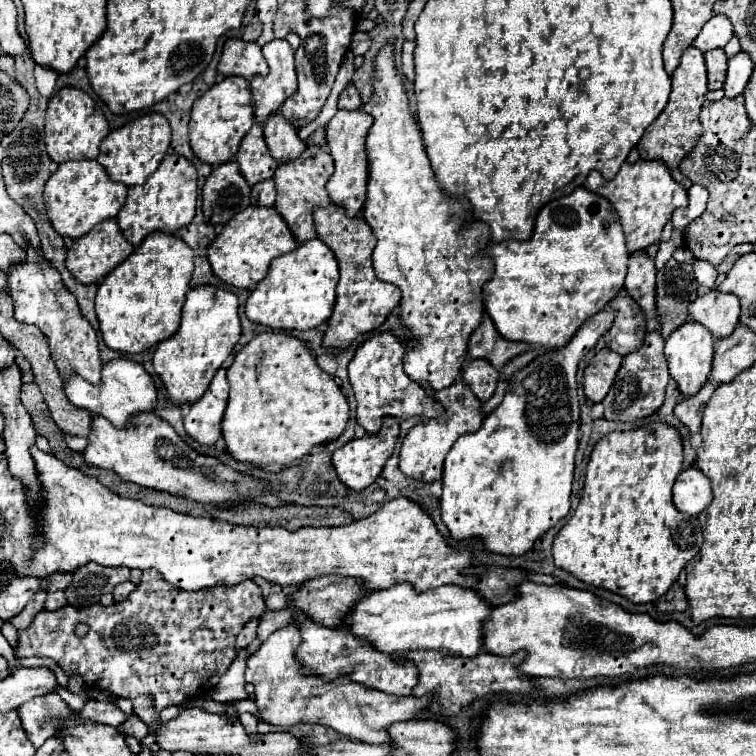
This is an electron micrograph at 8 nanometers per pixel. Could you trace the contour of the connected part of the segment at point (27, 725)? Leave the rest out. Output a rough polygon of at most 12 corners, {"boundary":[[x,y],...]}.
{"boundary":[[56,693],[16,711],[38,749],[56,733],[70,707]]}

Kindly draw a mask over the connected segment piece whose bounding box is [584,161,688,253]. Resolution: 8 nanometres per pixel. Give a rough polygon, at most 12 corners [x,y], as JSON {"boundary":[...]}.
{"boundary":[[658,161],[624,163],[588,191],[616,209],[628,253],[660,243],[688,195]]}

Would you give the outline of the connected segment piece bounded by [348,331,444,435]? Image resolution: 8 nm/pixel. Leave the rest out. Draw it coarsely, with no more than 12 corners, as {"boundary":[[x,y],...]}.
{"boundary":[[384,331],[348,365],[368,435],[380,419],[438,417],[402,367],[406,345]]}

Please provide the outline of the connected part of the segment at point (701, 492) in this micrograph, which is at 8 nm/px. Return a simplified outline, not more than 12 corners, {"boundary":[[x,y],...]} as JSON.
{"boundary":[[696,467],[674,483],[678,511],[698,515],[712,503],[710,479]]}

